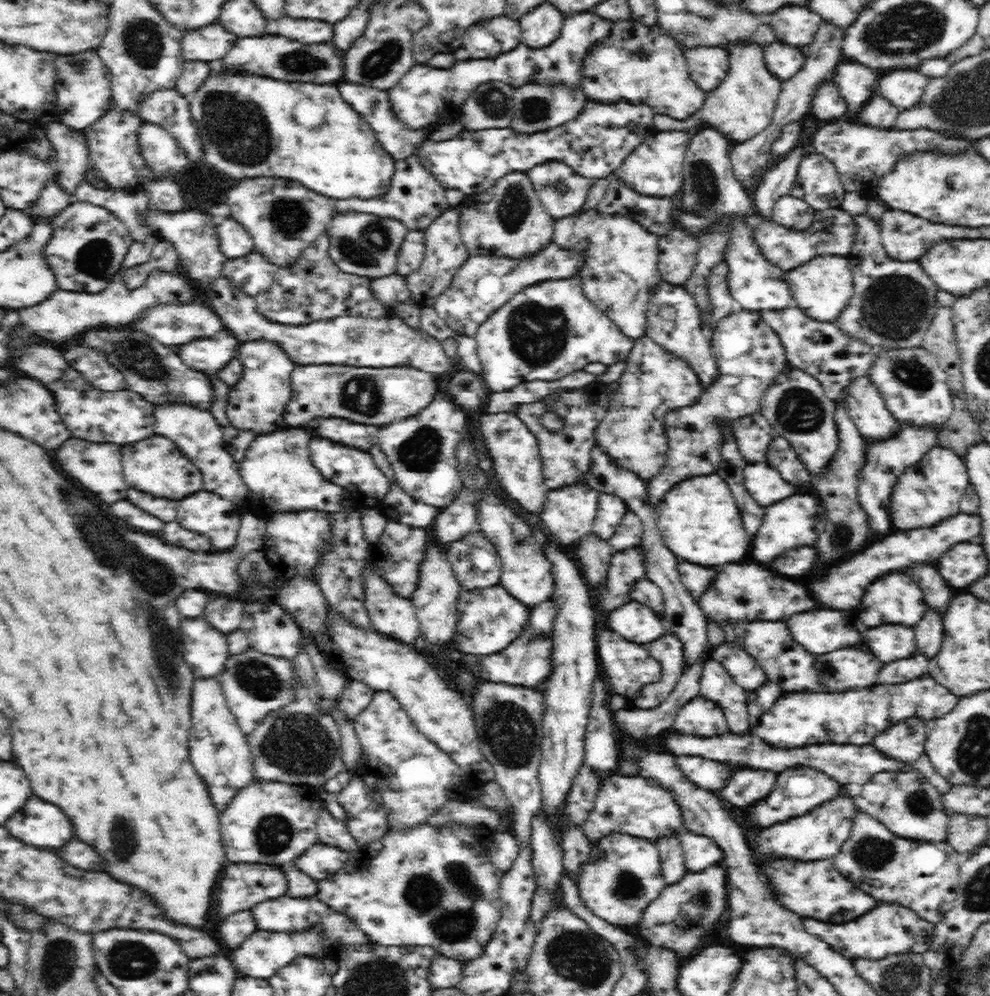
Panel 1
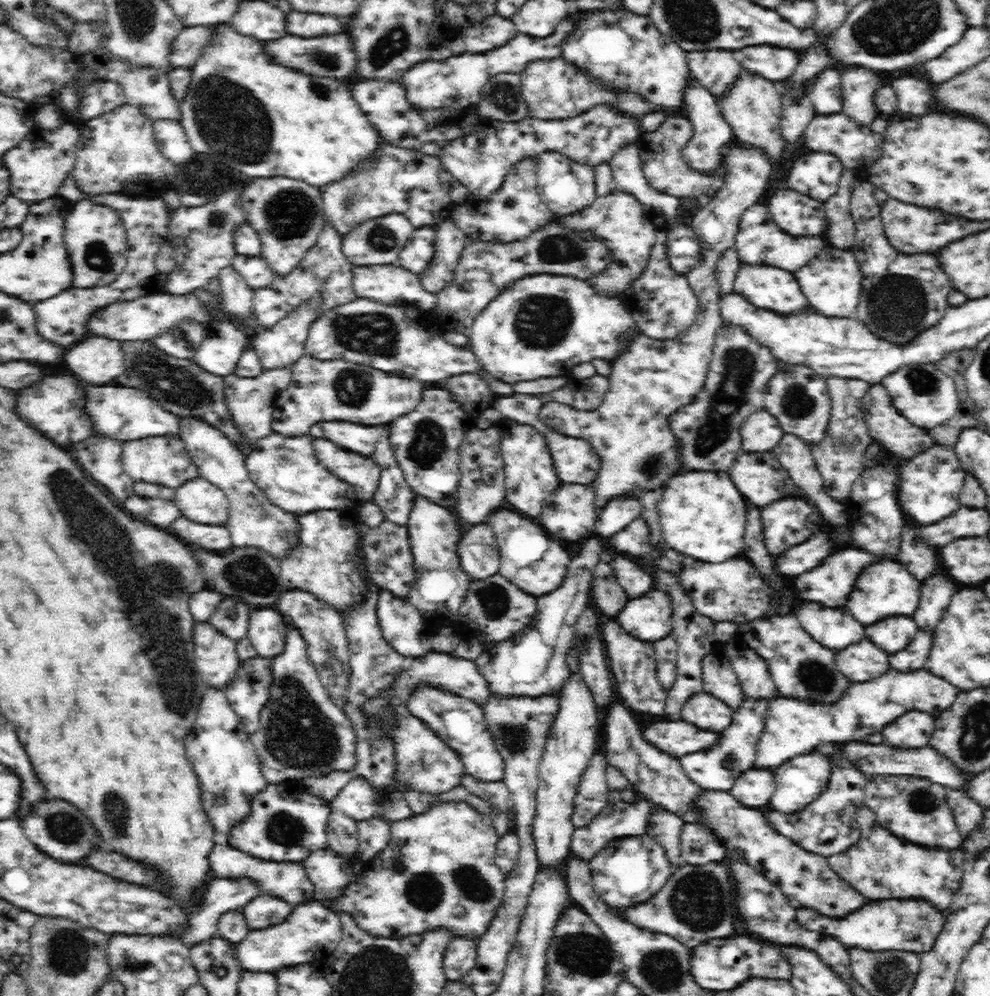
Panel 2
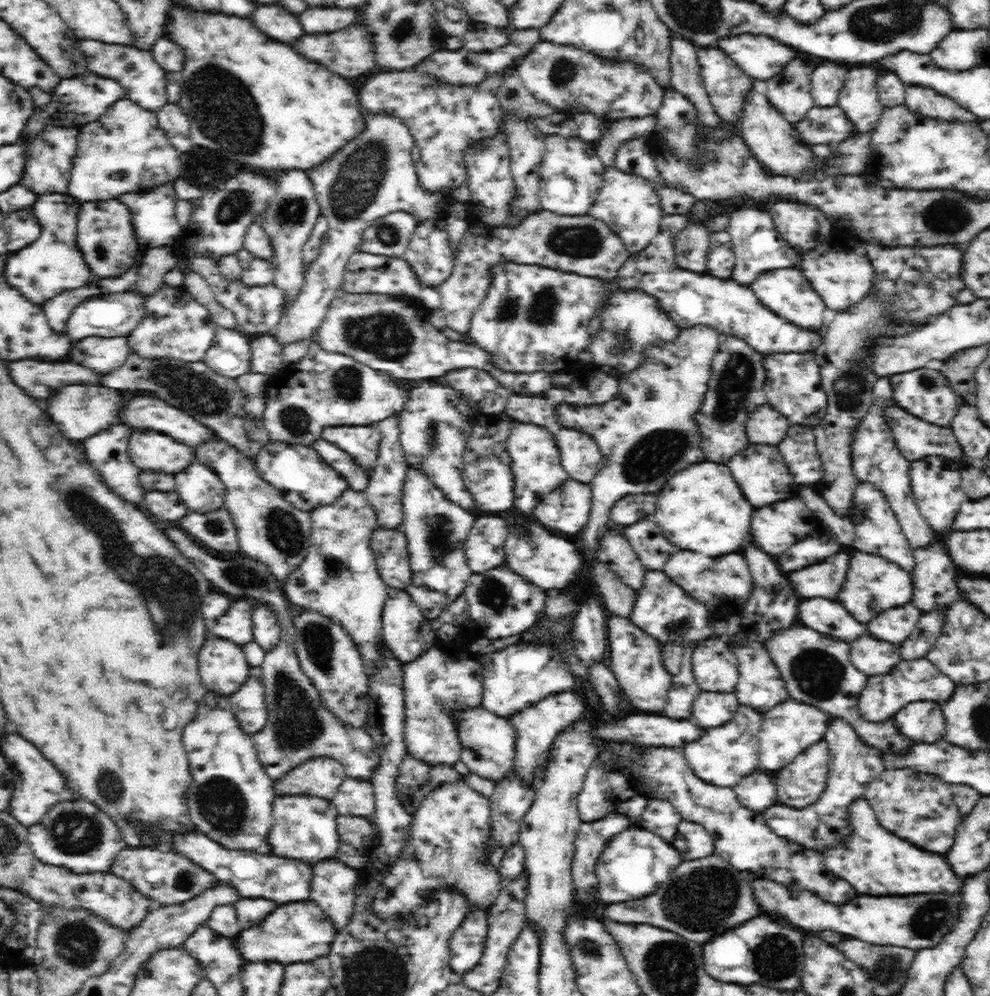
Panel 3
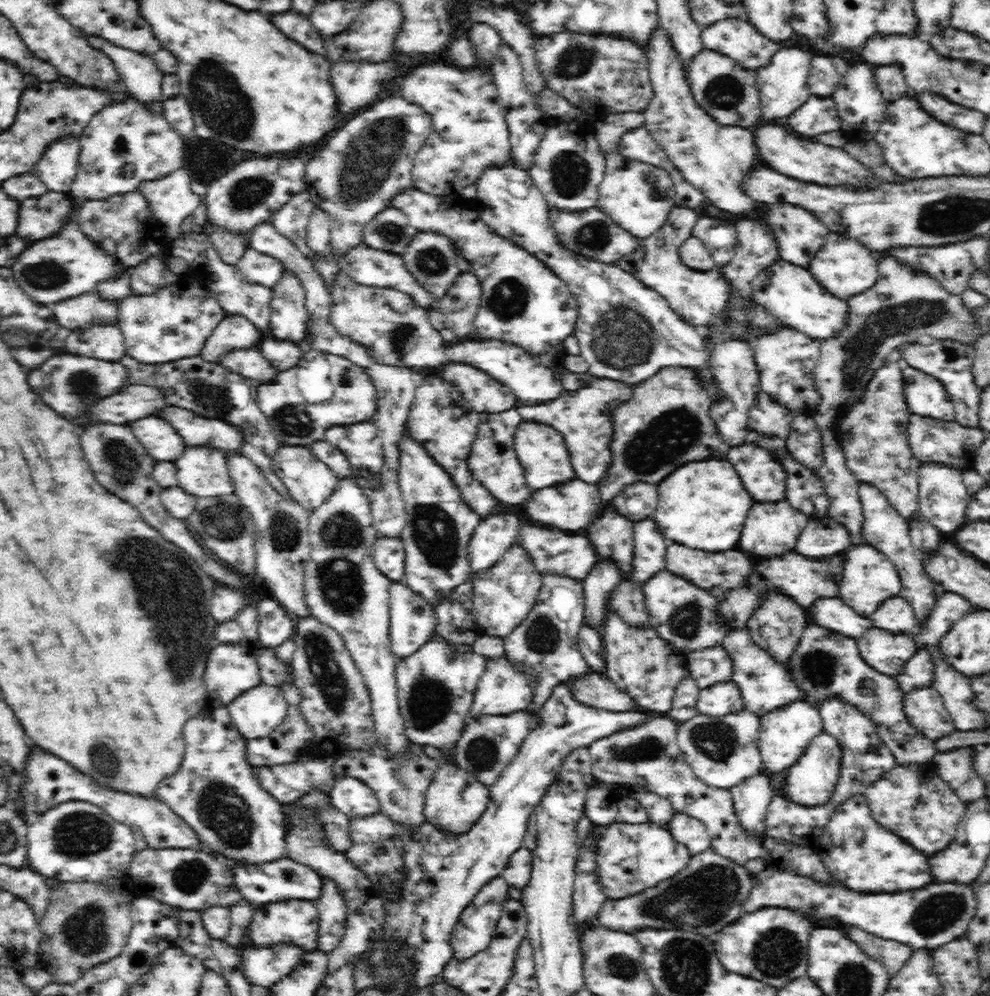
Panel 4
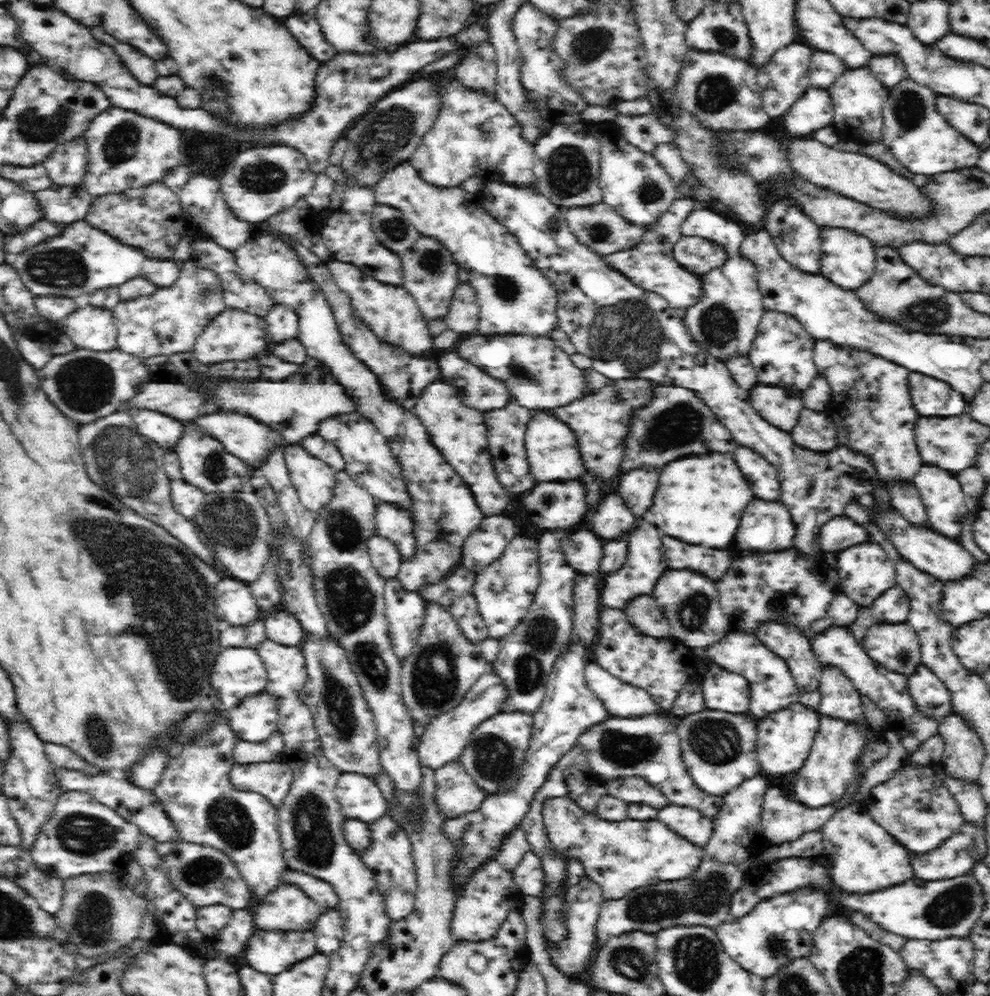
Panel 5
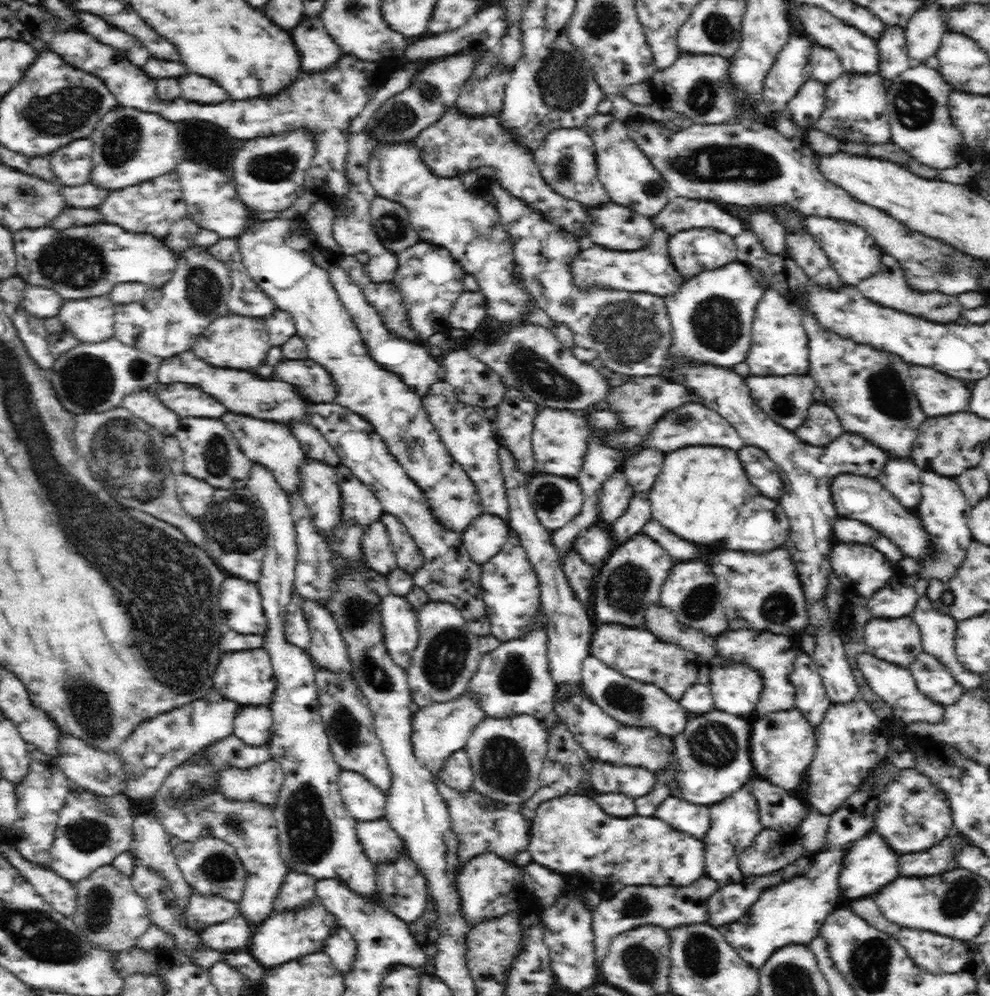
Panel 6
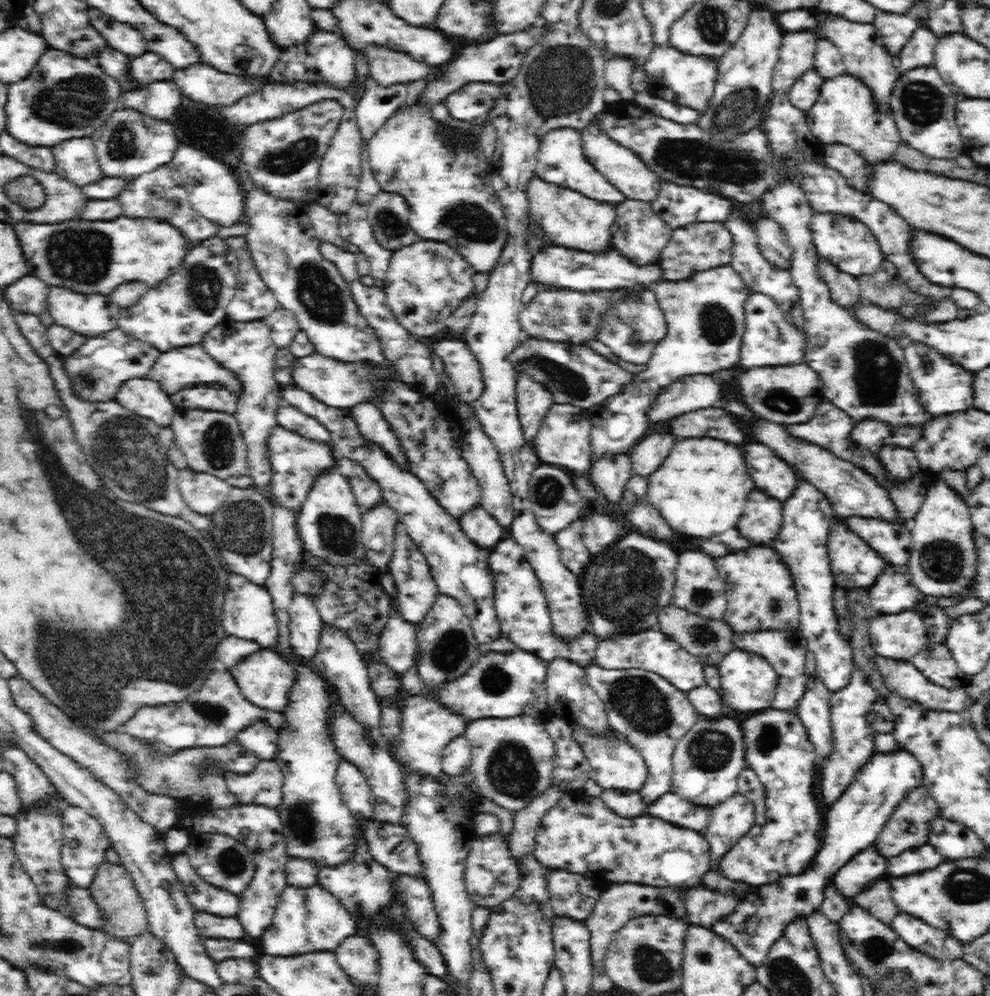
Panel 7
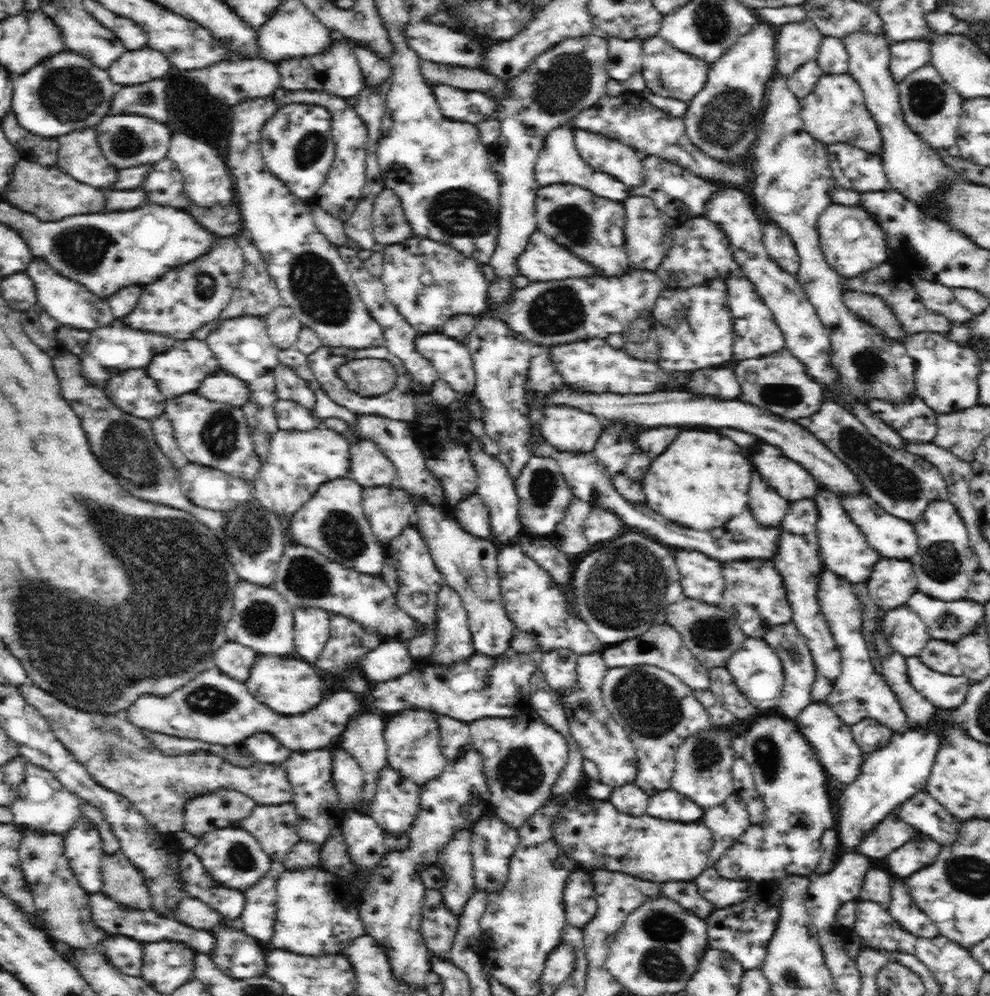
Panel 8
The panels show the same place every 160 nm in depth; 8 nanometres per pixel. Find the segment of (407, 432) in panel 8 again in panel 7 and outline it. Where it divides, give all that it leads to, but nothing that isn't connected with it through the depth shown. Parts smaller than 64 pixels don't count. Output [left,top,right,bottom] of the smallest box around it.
[351,403,410,470]

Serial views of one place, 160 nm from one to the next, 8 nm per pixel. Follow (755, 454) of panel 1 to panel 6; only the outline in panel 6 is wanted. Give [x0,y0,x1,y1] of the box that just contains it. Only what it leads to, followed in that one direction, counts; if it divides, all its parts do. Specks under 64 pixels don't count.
[746,374,816,429]

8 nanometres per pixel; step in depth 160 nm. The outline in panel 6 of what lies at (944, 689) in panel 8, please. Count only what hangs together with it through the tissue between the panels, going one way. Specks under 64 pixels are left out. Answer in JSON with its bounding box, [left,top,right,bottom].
[856,652,947,725]

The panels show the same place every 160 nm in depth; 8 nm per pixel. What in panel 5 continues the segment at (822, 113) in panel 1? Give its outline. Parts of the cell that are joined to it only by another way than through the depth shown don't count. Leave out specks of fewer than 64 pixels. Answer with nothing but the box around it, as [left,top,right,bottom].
[810,50,846,89]

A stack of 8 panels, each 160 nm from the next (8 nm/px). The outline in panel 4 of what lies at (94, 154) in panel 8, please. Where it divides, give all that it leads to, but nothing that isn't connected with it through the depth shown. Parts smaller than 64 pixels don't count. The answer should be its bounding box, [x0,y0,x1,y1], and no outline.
[34,137,80,190]

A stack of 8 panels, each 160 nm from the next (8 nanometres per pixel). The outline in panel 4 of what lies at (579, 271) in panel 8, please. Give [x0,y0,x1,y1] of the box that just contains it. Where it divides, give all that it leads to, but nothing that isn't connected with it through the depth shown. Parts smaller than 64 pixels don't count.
[616,205,731,329]

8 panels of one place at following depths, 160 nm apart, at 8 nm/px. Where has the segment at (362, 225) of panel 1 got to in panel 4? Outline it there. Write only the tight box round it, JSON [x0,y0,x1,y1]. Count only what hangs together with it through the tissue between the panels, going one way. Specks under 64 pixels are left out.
[363,207,418,255]

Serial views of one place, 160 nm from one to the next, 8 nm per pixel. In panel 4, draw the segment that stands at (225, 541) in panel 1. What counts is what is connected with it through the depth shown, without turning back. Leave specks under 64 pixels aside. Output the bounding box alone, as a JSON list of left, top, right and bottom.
[175,445,236,496]

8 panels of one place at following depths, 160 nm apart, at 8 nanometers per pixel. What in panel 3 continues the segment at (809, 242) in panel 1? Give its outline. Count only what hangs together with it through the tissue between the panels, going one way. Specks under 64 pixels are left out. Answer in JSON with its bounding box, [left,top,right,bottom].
[727,208,802,287]

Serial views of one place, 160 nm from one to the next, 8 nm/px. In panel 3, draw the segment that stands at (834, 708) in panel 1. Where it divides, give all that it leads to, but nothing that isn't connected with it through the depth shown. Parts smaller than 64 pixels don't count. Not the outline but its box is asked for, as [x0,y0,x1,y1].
[759,657,957,770]

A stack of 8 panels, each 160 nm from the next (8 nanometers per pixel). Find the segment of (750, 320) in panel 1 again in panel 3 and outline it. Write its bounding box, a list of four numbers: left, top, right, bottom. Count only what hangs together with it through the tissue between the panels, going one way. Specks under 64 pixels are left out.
[696,336,767,464]

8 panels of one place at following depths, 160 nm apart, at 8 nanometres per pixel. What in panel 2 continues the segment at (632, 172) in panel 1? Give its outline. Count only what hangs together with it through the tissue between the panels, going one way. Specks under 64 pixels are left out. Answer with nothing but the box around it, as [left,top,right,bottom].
[636,113,738,199]

